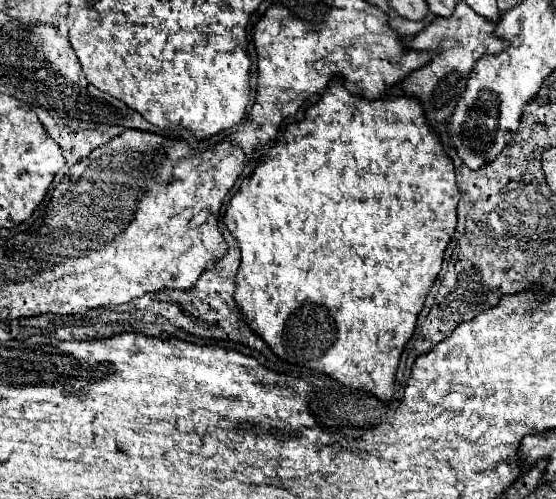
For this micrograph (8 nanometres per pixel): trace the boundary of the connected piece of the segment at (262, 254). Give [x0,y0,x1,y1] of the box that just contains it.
[224,76,460,402]

